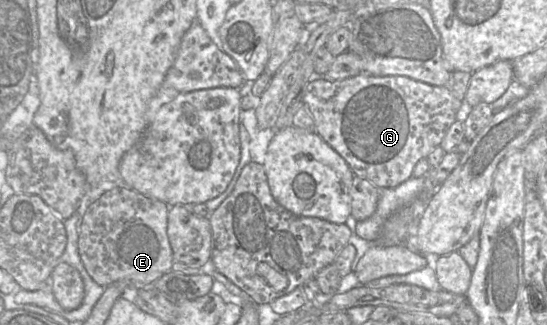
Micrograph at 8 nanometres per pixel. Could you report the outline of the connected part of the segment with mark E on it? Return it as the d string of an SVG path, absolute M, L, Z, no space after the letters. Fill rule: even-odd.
M124 185L102 193L84 212L79 226L78 252L90 277L106 287L122 282L142 289L171 271L174 263L167 235L170 206Z

